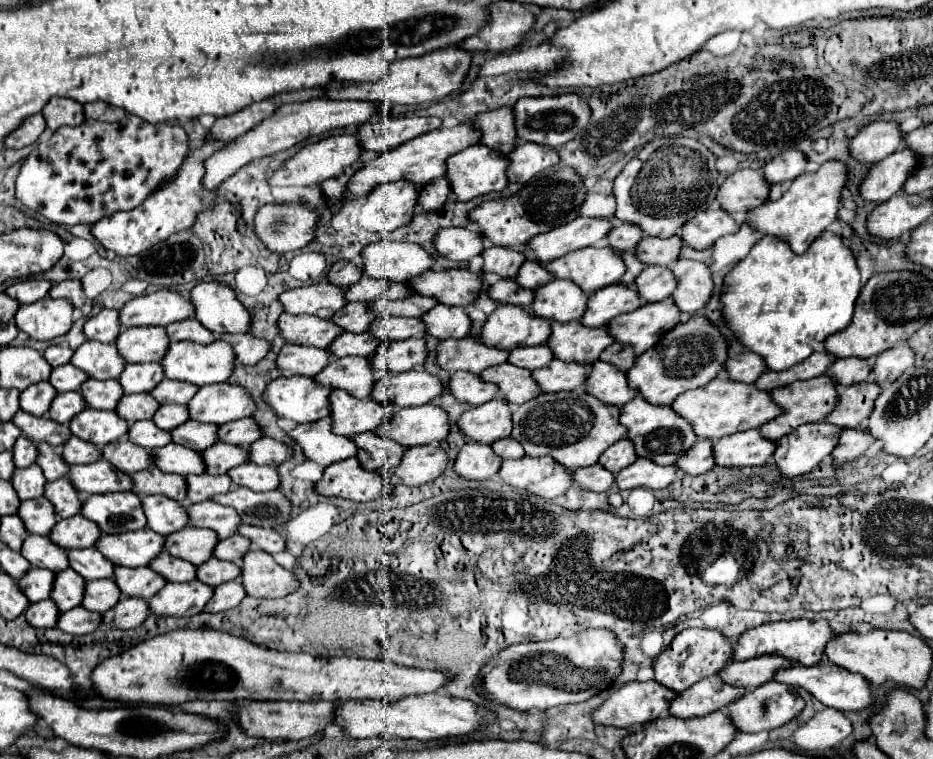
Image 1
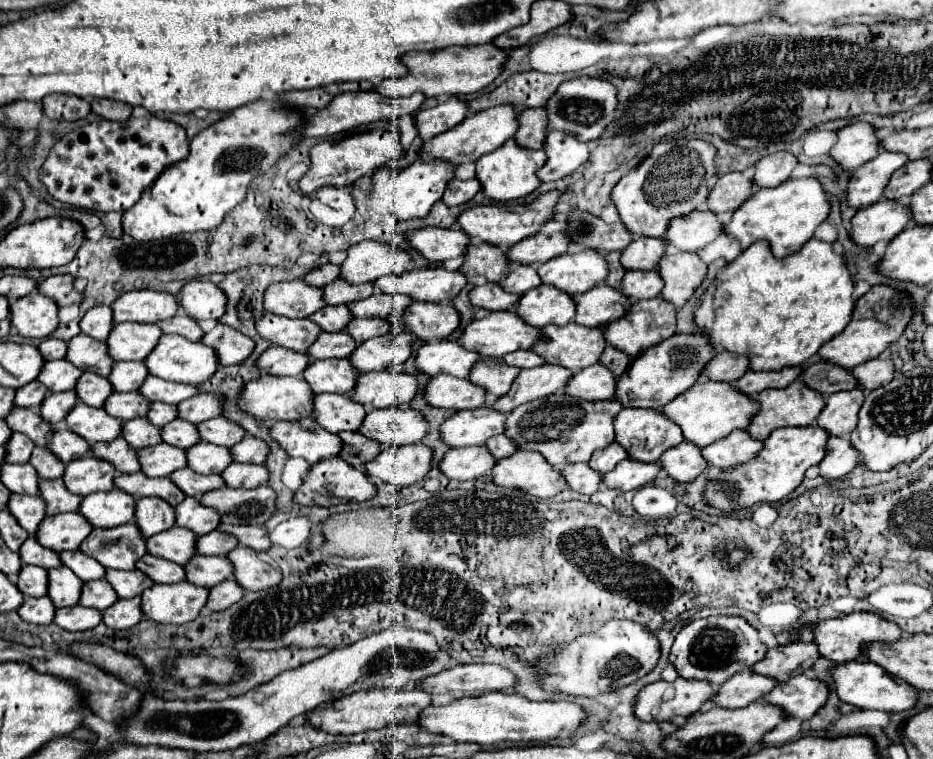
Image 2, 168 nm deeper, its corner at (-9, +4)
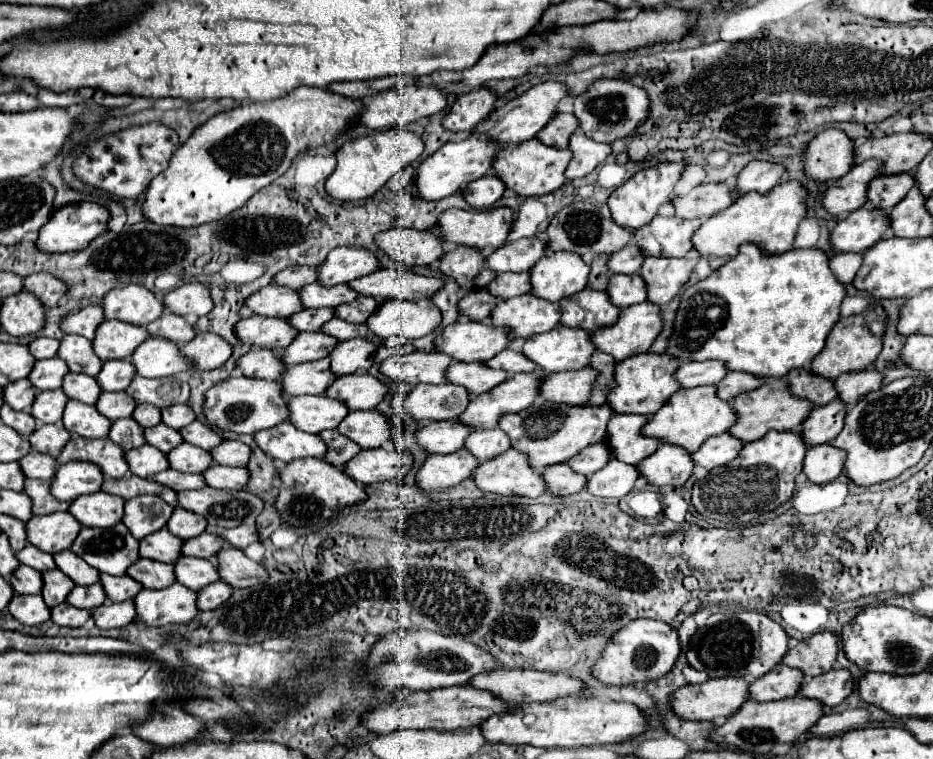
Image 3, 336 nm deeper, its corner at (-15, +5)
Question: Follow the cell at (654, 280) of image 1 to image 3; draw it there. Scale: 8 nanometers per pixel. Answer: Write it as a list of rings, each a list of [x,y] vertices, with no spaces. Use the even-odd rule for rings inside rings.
[[[613,274],[609,280],[607,294],[611,302],[615,302],[619,308],[627,308],[631,304],[639,304],[647,300],[647,284],[639,274]]]

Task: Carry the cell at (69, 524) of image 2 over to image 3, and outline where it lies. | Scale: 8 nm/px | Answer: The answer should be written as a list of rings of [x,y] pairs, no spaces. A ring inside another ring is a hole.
[[[71,512],[33,516],[31,522],[27,522],[25,526],[27,526],[29,544],[49,554],[69,550],[69,546],[73,546],[75,536],[81,530],[81,524],[77,522],[75,516],[71,516]]]

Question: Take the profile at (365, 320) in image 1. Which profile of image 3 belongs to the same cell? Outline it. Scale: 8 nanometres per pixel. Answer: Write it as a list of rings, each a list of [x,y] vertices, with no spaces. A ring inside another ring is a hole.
[[[309,308],[303,310],[303,314],[293,314],[289,322],[299,330],[299,332],[319,332],[325,322],[335,318],[333,308]]]

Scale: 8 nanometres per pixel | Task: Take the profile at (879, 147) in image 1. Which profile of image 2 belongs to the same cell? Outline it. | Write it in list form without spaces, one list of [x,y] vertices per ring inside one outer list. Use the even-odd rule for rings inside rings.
[[[855,121],[837,131],[837,143],[831,147],[829,157],[847,173],[855,171],[869,159],[877,157],[879,141],[869,123]]]

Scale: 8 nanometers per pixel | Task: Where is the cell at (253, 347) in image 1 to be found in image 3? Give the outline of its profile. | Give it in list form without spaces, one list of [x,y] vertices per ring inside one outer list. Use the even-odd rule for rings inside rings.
[[[199,332],[181,350],[183,350],[183,354],[187,354],[187,358],[191,358],[195,362],[195,370],[219,368],[233,356],[231,344],[211,332]]]

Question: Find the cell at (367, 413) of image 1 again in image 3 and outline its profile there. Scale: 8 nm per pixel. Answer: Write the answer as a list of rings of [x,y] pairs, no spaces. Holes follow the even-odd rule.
[[[327,394],[291,398],[289,406],[291,406],[291,422],[301,430],[313,428],[307,430],[311,434],[333,430],[349,414],[349,408],[343,402],[337,402]]]

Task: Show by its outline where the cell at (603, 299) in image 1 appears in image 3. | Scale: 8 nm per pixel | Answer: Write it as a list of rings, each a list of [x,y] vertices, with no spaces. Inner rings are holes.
[[[585,288],[571,298],[563,298],[559,302],[563,310],[561,324],[583,330],[597,330],[605,326],[613,326],[619,320],[619,306],[615,306],[607,292]]]

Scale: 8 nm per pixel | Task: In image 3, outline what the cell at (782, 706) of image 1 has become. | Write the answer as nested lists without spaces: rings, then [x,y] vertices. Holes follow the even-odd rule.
[[[833,668],[821,676],[813,676],[805,682],[805,696],[813,698],[829,708],[841,704],[853,690],[853,678],[843,668]]]

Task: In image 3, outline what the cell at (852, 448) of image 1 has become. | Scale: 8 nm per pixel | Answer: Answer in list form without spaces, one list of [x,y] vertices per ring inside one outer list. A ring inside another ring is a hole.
[[[819,444],[807,450],[805,462],[803,462],[803,474],[813,484],[827,484],[841,476],[845,468],[847,452],[831,446],[831,444]]]

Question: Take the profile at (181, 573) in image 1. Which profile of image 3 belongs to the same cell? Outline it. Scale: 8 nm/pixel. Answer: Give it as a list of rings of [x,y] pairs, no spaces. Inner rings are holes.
[[[139,558],[131,570],[127,570],[127,574],[131,578],[135,578],[137,582],[143,584],[143,588],[169,588],[171,584],[175,584],[175,568],[173,564],[165,564],[165,562],[155,562],[149,558]]]

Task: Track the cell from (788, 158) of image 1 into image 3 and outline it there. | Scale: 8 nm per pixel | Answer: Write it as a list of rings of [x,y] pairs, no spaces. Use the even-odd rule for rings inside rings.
[[[753,160],[737,176],[735,190],[739,194],[747,194],[747,192],[767,194],[781,182],[783,174],[785,174],[785,164],[781,164],[781,162]]]

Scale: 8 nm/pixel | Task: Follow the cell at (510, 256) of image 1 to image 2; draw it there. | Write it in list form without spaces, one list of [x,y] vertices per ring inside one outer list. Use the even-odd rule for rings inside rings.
[[[489,243],[467,245],[465,263],[459,267],[463,275],[483,275],[491,283],[499,283],[509,275],[509,261],[505,253]]]

